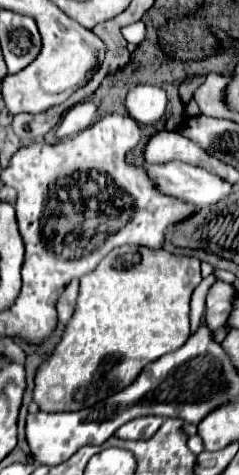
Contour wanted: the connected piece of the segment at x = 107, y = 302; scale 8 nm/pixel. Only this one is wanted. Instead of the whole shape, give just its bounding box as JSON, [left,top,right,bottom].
[33,246,201,412]

